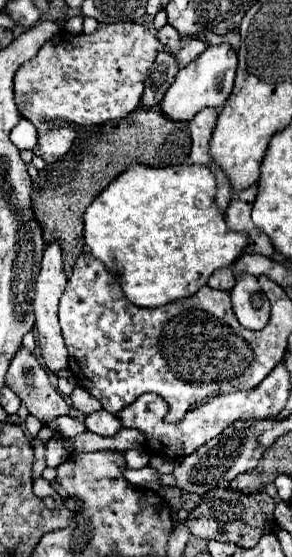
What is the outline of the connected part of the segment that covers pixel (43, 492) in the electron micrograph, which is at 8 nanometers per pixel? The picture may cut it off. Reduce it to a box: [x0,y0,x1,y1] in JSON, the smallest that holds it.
[33,477,63,507]

